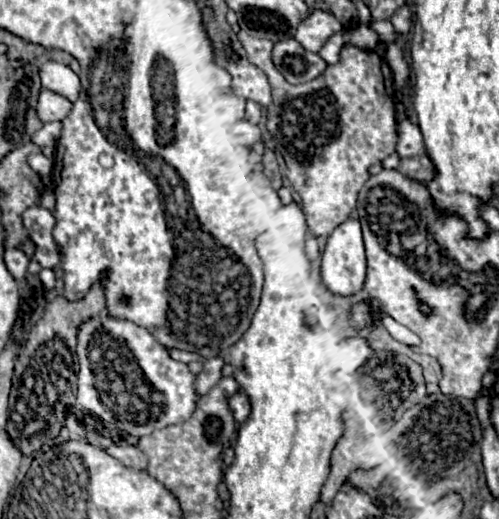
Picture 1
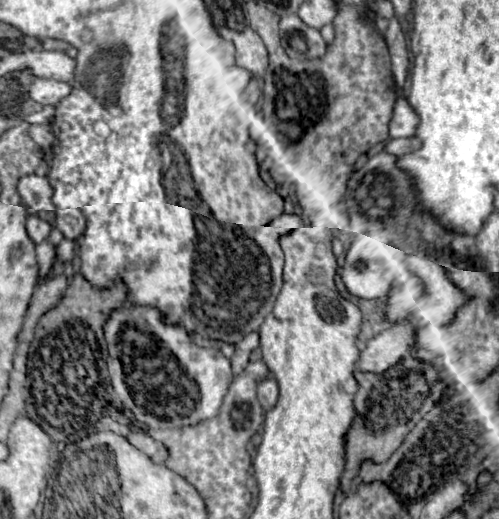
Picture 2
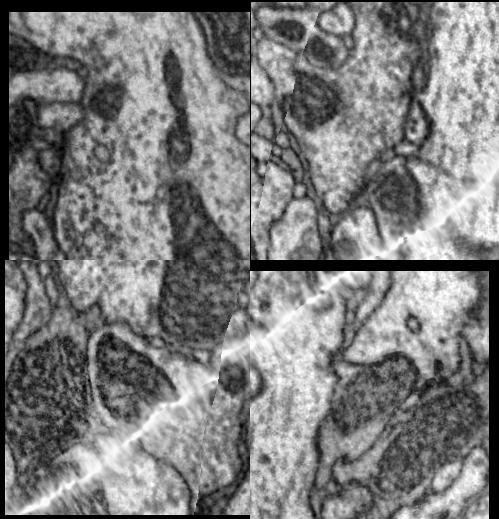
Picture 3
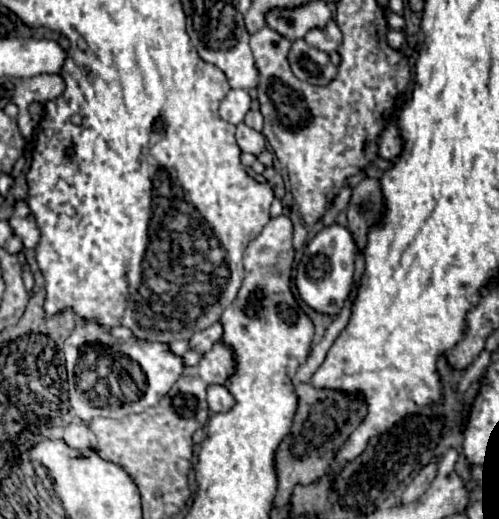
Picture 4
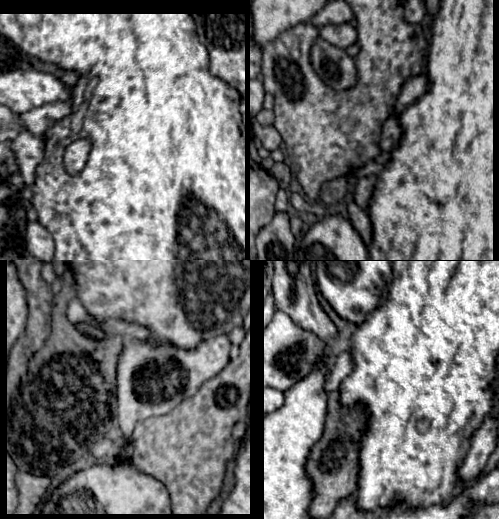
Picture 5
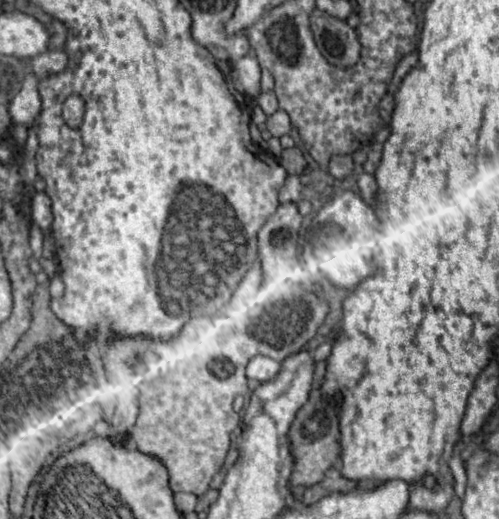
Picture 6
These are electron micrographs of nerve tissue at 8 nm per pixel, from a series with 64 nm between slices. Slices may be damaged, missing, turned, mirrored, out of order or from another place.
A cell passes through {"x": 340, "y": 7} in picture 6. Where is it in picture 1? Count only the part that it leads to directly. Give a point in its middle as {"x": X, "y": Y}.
{"x": 320, "y": 26}

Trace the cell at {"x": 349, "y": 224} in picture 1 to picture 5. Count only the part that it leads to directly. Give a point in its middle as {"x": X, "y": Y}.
{"x": 350, "y": 276}

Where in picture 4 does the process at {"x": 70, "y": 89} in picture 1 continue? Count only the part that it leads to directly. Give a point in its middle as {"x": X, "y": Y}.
{"x": 11, "y": 57}

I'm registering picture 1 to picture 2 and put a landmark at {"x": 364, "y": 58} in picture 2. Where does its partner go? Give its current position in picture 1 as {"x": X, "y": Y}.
{"x": 367, "y": 77}

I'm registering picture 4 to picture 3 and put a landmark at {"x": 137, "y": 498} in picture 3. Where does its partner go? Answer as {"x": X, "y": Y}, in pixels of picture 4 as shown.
{"x": 91, "y": 496}

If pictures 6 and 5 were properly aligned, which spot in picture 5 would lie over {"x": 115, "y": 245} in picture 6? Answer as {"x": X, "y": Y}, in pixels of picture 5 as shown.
{"x": 136, "y": 260}

